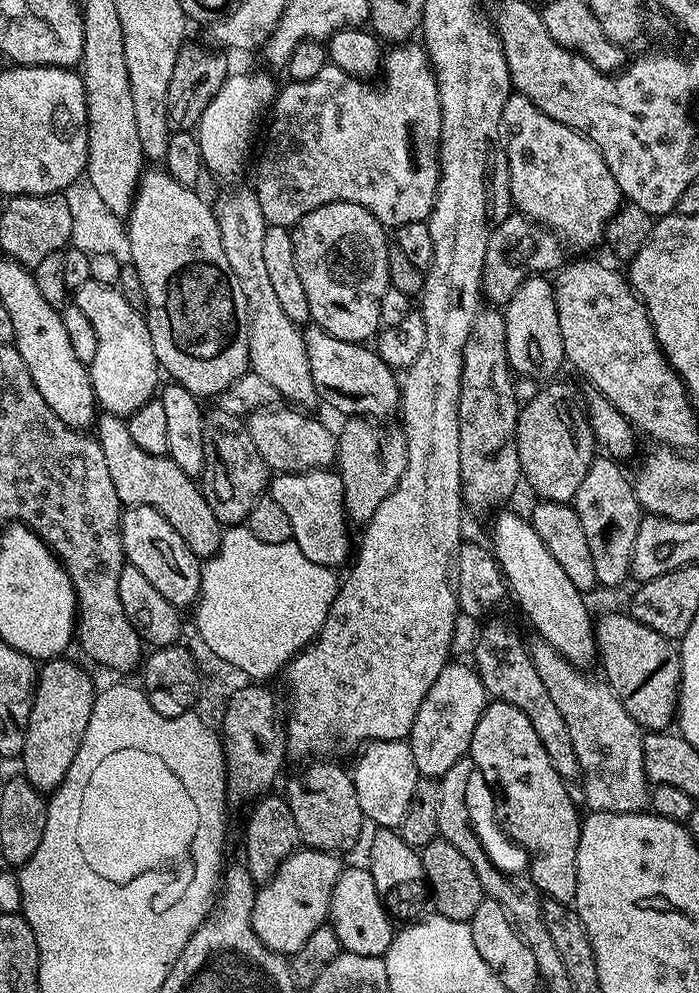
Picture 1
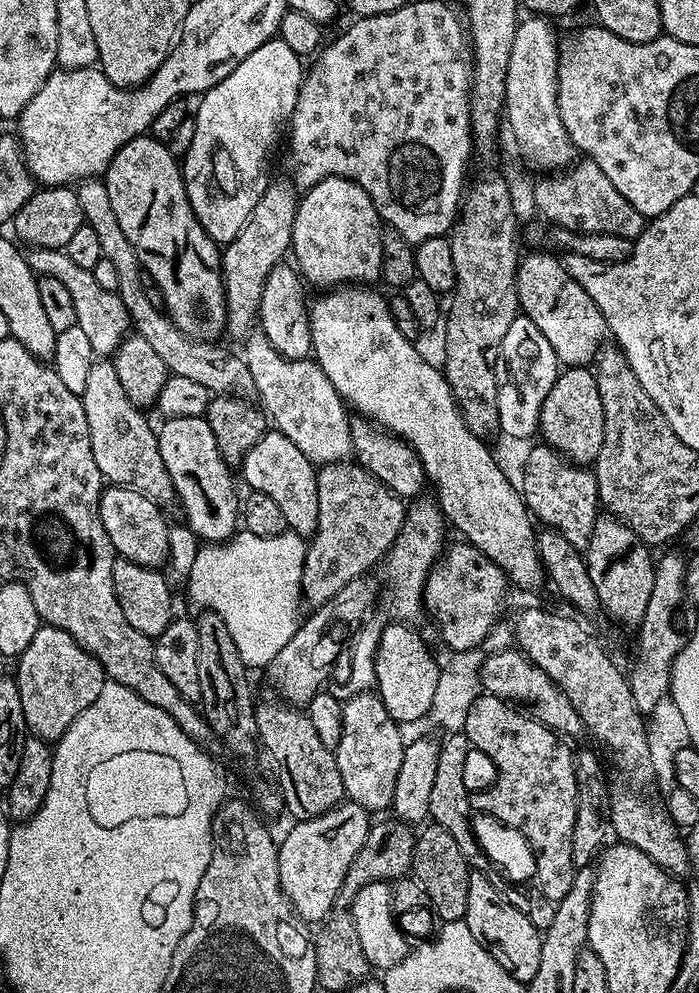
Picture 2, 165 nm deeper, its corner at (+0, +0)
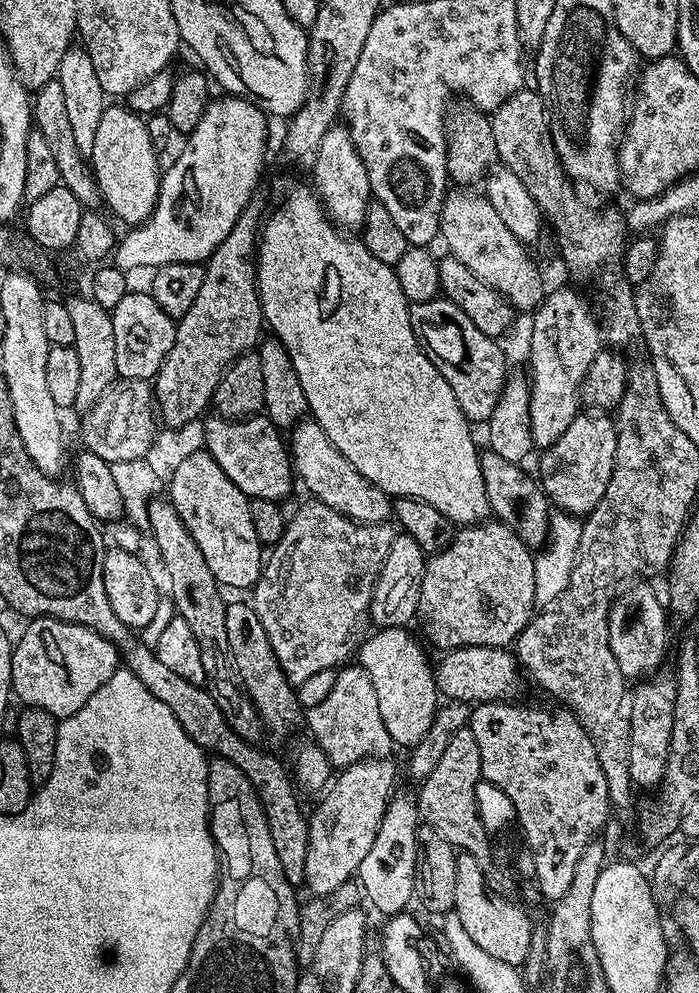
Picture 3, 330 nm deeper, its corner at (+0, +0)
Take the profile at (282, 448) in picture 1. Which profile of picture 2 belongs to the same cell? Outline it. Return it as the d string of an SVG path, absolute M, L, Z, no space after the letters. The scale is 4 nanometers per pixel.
M93 178L81 180L75 185L78 202L82 206L84 223L94 226L102 245L104 259L114 262L118 269L117 294L128 311L128 319L135 335L146 338L158 358L166 362L169 373L173 376L190 378L190 382L198 382L206 386L209 393L223 394L237 398L252 398L256 396L254 378L250 378L250 370L246 366L243 355L228 356L224 360L224 352L212 344L199 344L191 340L186 333L168 318L168 313L161 310L157 303L149 299L146 291L146 276L136 257L134 246L130 246L130 238L122 234L122 226L118 226L118 214L114 214L114 206L110 206L110 194L106 190L103 179Z

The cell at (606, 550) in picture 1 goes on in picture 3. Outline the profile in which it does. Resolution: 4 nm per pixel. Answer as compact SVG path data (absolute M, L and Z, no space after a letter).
M636 582L625 587L617 595L610 610L608 625L610 626L610 650L618 661L618 670L622 670L625 678L647 678L661 667L664 655L669 655L668 624L670 616L666 611L663 599L656 597L651 583Z

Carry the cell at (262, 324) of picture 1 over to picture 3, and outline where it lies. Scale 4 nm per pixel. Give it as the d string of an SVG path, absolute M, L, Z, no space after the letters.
M301 420L291 436L290 455L295 475L299 483L301 480L312 491L311 495L315 499L359 524L383 524L393 515L393 497L387 496L382 490L378 490L378 486L362 478L362 474L358 474L358 470L354 470L354 466L350 466L350 462L346 462L342 454L338 454L338 446L334 446L330 438L326 438L326 430L322 430L316 420Z

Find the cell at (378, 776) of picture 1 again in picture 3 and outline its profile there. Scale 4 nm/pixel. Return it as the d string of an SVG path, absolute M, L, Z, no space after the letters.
M344 666L336 673L330 694L306 712L306 724L312 731L311 739L325 752L331 767L336 770L349 768L359 760L384 758L394 748L390 734L379 710L378 697L370 674L359 666Z

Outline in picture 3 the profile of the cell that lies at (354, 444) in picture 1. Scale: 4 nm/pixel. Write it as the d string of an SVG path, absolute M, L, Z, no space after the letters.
M312 498L301 503L294 520L285 523L284 533L277 544L271 545L262 564L260 580L251 589L250 603L266 630L266 638L274 650L278 666L293 686L305 682L320 670L339 669L353 659L358 648L356 635L360 623L365 623L372 591L378 574L390 554L394 528L391 523L359 524L332 510L321 500Z

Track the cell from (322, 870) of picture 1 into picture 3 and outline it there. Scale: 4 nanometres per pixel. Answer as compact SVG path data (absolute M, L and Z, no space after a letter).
M388 758L359 760L343 769L337 775L340 777L336 776L327 785L320 805L310 812L303 887L309 888L311 895L329 896L359 873L362 858L366 858L374 843L374 834L378 834L388 801L397 787L396 768L390 761Z

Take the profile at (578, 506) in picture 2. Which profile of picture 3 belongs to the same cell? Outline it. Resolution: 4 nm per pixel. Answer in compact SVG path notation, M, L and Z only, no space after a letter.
M577 414L574 422L566 426L562 438L539 453L538 483L559 511L577 518L587 517L594 506L602 502L606 486L610 486L610 474L614 474L617 450L616 421L611 415Z

